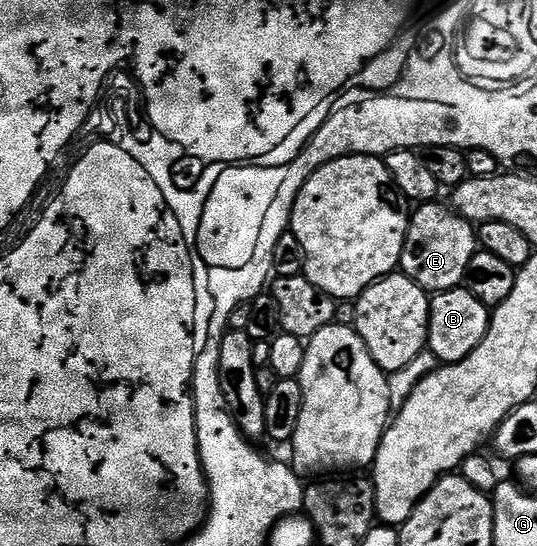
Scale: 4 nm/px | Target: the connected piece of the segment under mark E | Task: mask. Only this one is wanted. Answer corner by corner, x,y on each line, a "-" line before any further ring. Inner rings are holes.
441,202
422,204
410,215
401,255
400,271
430,294
458,287
467,274
471,258
478,252
477,233
470,221

